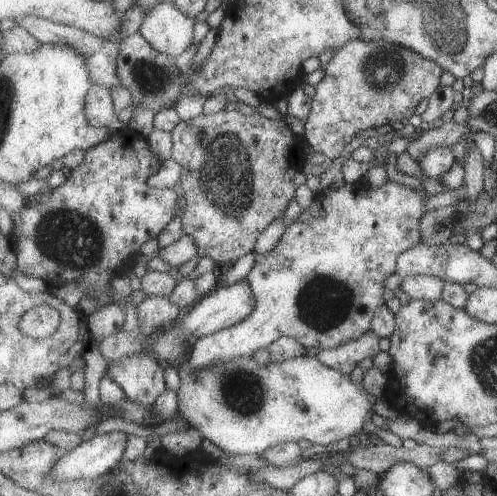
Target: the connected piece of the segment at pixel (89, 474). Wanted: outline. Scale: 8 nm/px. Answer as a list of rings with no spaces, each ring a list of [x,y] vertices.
[[[111,431],[94,436],[64,454],[52,472],[53,480],[94,480],[98,476],[108,475],[124,458],[131,436],[123,431]]]

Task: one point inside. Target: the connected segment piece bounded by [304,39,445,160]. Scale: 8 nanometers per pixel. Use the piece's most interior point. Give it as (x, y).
(368, 84)

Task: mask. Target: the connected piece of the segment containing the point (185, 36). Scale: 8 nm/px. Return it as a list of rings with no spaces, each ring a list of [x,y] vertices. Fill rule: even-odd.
[[[175,1],[160,3],[154,7],[148,16],[145,16],[141,31],[146,38],[160,52],[176,59],[180,54],[184,54],[192,46],[192,38],[196,36],[196,18],[184,12]]]

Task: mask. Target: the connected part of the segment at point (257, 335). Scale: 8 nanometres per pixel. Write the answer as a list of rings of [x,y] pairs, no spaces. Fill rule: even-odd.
[[[389,180],[387,183],[378,187],[361,181],[346,183],[341,189],[331,190],[327,193],[318,195],[316,202],[314,202],[310,208],[303,211],[302,216],[287,228],[286,234],[284,234],[282,240],[272,252],[267,252],[266,254],[256,252],[255,265],[248,275],[249,282],[253,286],[257,298],[257,305],[254,312],[251,313],[246,320],[243,320],[233,327],[202,337],[195,344],[194,348],[192,348],[191,357],[188,359],[187,364],[192,366],[194,370],[202,370],[212,367],[216,363],[221,363],[222,361],[230,362],[244,357],[252,357],[260,348],[268,349],[273,342],[276,342],[283,336],[296,337],[309,349],[317,347],[318,349],[324,350],[325,348],[338,348],[338,346],[342,346],[345,342],[361,339],[362,336],[369,334],[370,331],[374,331],[373,320],[376,319],[381,308],[386,306],[386,298],[384,298],[386,280],[390,278],[390,274],[397,272],[400,255],[423,242],[423,232],[421,228],[423,225],[423,218],[428,212],[426,206],[428,206],[429,198],[424,188],[414,189],[402,183],[399,184],[398,182]]]

